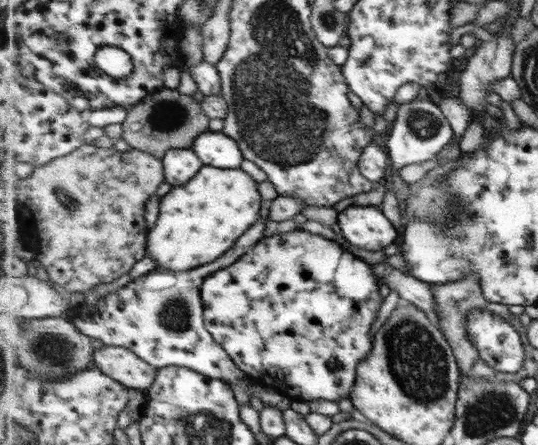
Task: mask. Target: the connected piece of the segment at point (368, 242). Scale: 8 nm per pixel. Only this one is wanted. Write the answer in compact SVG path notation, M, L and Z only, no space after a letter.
M350 205L340 212L338 224L344 239L357 248L383 251L396 244L400 233L378 206Z

